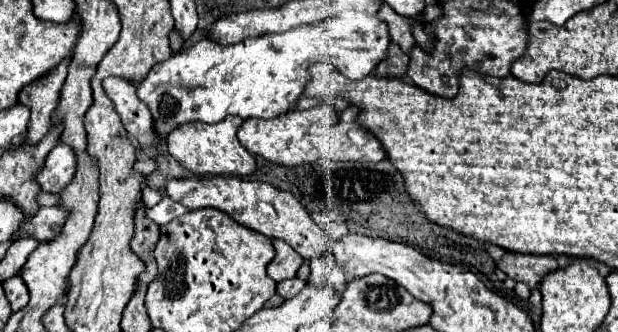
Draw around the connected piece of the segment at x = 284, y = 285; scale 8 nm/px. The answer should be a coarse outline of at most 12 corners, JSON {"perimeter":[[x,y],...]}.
{"perimeter":[[291,278],[277,284],[281,298],[297,296],[305,286],[303,280]]}

